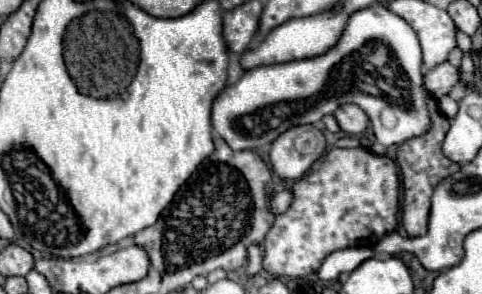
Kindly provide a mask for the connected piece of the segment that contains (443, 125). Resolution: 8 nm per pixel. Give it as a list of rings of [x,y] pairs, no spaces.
[[[428,97],[428,107],[430,107],[430,117],[432,117],[432,127],[426,135],[414,137],[404,141],[398,147],[398,165],[402,169],[402,183],[404,183],[404,207],[402,207],[402,225],[406,229],[406,233],[410,237],[416,235],[424,235],[426,233],[426,225],[428,225],[428,211],[430,211],[430,197],[434,187],[446,179],[448,175],[454,175],[460,165],[450,161],[444,153],[442,153],[442,141],[448,133],[448,119],[444,115],[440,115],[436,101],[432,97]]]

